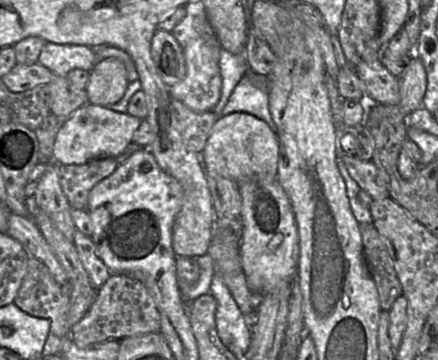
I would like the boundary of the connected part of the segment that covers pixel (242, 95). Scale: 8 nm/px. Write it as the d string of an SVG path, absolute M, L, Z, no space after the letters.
M244 75L238 82L219 116L226 116L233 112L252 114L276 131L269 109L268 92L255 86L248 75Z

